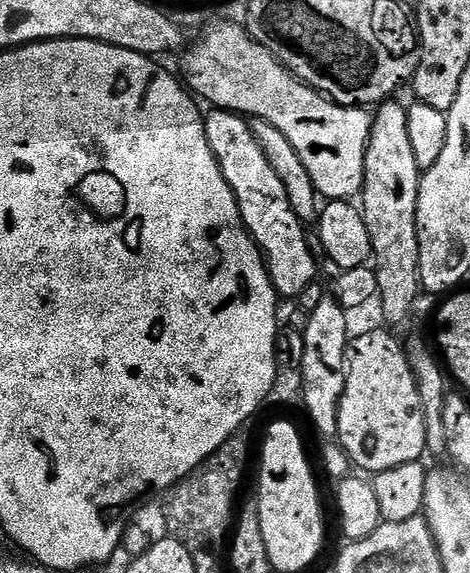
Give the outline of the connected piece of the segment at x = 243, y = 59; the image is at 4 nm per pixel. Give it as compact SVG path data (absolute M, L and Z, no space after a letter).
M240 22L217 23L205 31L202 39L197 39L184 48L184 82L188 90L198 100L206 99L213 109L232 111L242 117L254 115L257 119L266 119L287 142L293 146L303 170L309 174L313 187L329 201L353 201L362 193L364 185L365 151L368 149L369 133L372 129L373 115L363 107L341 107L326 99L321 92L301 82L278 61L278 59L259 41L249 36Z

